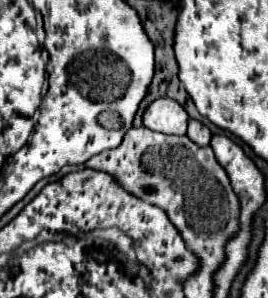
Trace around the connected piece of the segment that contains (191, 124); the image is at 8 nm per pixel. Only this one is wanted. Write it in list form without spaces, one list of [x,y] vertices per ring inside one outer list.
[[[188,120],[188,132],[186,132],[186,136],[192,140],[192,142],[196,142],[198,146],[208,146],[210,144],[210,138],[212,138],[212,134],[210,134],[210,130],[202,124],[202,122],[198,122],[198,120]]]

